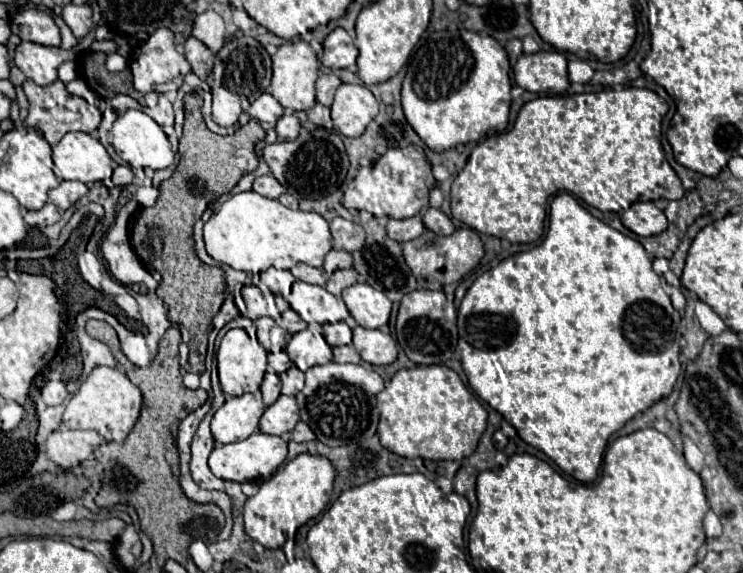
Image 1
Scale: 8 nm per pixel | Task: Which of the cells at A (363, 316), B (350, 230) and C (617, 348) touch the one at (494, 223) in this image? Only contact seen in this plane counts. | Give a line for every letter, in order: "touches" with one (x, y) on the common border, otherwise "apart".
A: apart
B: apart
C: touches (572, 194)

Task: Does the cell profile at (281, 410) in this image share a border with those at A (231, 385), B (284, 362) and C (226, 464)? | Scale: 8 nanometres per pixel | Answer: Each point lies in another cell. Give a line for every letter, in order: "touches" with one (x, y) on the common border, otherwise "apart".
A: apart
B: apart
C: touches (270, 433)

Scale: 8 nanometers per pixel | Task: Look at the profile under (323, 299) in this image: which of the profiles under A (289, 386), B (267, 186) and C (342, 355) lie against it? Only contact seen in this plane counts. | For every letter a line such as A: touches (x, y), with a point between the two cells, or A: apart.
A: apart
B: apart
C: apart

